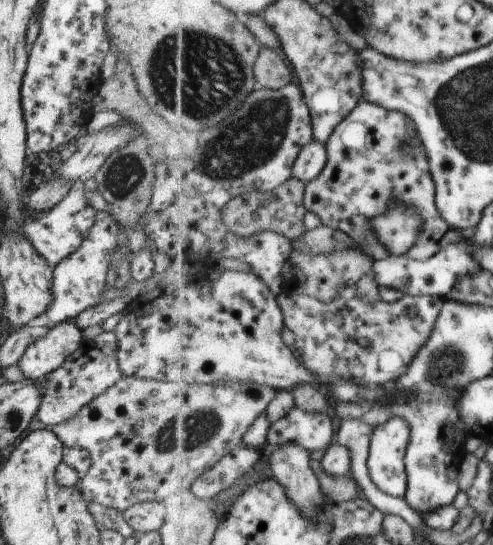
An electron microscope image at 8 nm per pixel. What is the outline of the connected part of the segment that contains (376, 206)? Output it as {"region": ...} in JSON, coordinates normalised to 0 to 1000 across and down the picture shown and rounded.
{"region":[[[736,183],[686,229],[661,262],[665,297],[659,310],[621,338],[621,383],[641,391],[655,411],[712,429],[726,442],[728,457],[759,479],[783,473],[791,461],[763,437],[751,406],[783,389],[797,367],[838,378],[860,402],[860,424],[830,464],[840,477],[870,475],[911,453],[911,448],[949,442],[939,435],[937,422],[921,418],[892,393],[884,374],[880,321],[838,233],[834,218],[822,215],[817,206],[787,202],[771,191]]]}

